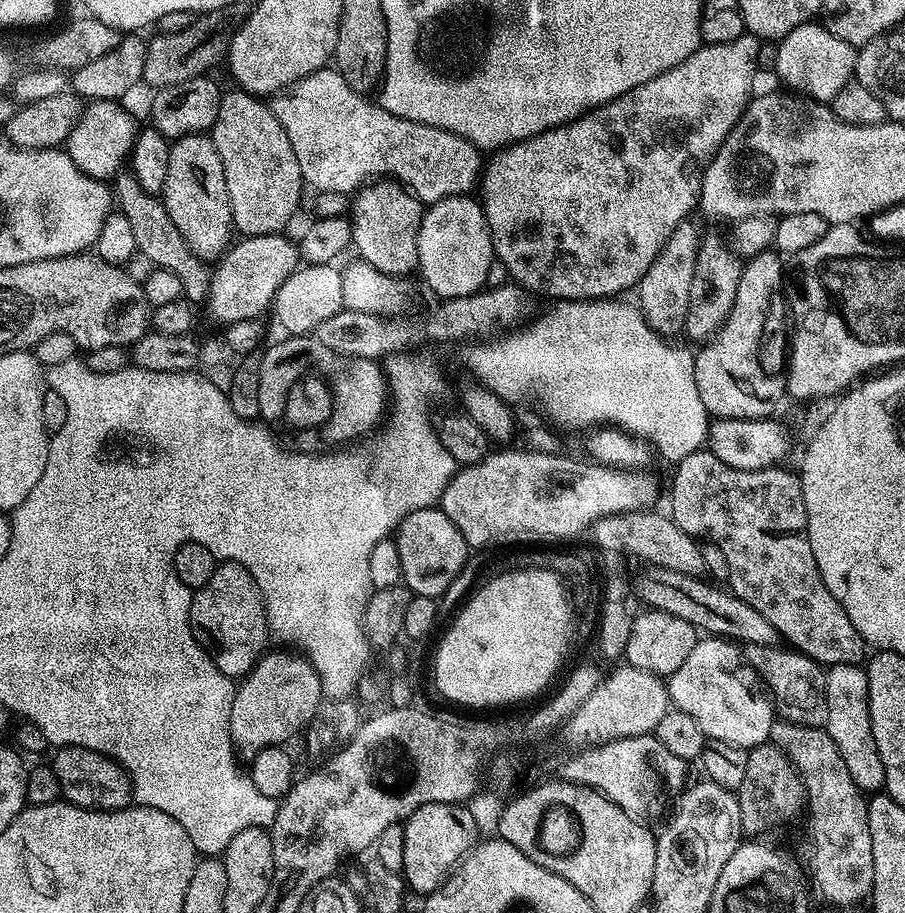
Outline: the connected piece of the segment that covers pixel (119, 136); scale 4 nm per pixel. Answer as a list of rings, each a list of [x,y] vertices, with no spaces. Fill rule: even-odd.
[[[93,100],[81,111],[76,124],[68,134],[68,156],[80,172],[93,176],[95,180],[111,181],[131,157],[138,123],[136,124],[135,118],[123,108],[124,106],[115,100]]]

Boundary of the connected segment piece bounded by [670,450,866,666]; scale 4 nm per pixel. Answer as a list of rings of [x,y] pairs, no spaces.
[[[707,450],[682,458],[675,468],[670,509],[672,521],[686,534],[716,544],[718,550],[726,554],[726,584],[732,595],[754,606],[754,610],[758,610],[758,614],[762,614],[762,618],[766,618],[766,622],[774,626],[777,637],[784,639],[785,636],[789,640],[787,643],[795,651],[816,660],[821,666],[863,665],[866,660],[864,639],[860,637],[858,630],[854,630],[850,618],[846,618],[846,610],[842,610],[838,598],[834,598],[834,594],[826,590],[826,582],[822,582],[818,562],[814,562],[799,479],[793,473],[791,476],[784,466],[762,470],[734,470]]]

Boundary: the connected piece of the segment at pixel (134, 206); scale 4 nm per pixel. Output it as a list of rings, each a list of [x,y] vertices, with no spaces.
[[[124,170],[114,180],[114,204],[130,221],[137,253],[141,257],[144,255],[149,260],[149,265],[166,268],[178,274],[178,282],[182,282],[184,291],[183,299],[189,302],[207,301],[208,287],[212,281],[209,265],[193,254],[190,246],[186,246],[182,234],[178,234],[178,226],[170,222],[170,214],[166,210],[163,199],[142,190],[142,186],[138,186],[138,178],[134,178],[131,171]]]

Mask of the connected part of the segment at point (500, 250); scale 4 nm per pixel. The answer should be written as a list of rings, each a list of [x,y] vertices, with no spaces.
[[[751,34],[739,36],[734,42],[725,44],[704,44],[697,48],[686,62],[658,74],[658,78],[650,78],[650,82],[642,82],[642,86],[634,86],[626,94],[614,98],[605,104],[590,109],[577,120],[569,120],[546,132],[540,132],[528,140],[501,147],[491,153],[492,161],[485,163],[478,181],[478,201],[484,208],[486,222],[492,235],[495,259],[513,276],[515,283],[525,293],[537,292],[540,296],[553,296],[553,301],[562,300],[607,300],[619,297],[627,288],[635,289],[640,280],[654,266],[654,258],[666,246],[666,238],[674,234],[679,224],[685,223],[692,211],[697,211],[700,203],[700,187],[704,172],[709,162],[716,156],[722,142],[730,134],[730,130],[742,118],[748,106],[752,92],[752,75],[758,72],[756,59],[761,41]]]

